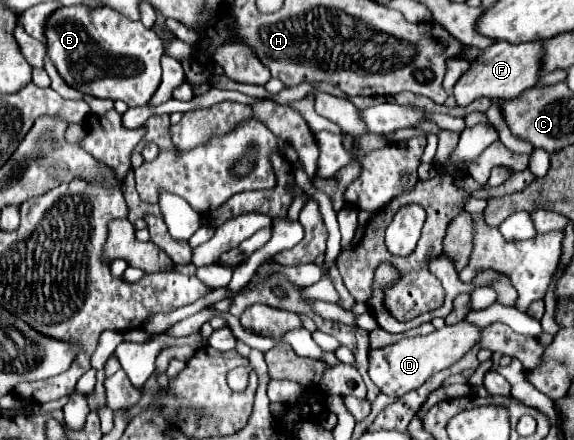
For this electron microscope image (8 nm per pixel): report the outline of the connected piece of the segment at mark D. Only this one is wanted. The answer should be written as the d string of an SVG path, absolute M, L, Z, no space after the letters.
M460 321L456 325L446 325L426 337L402 339L382 349L370 349L368 351L368 375L382 393L400 397L412 389L418 389L434 373L456 363L466 351L472 349L472 345L480 339L480 333L482 333L480 327Z

